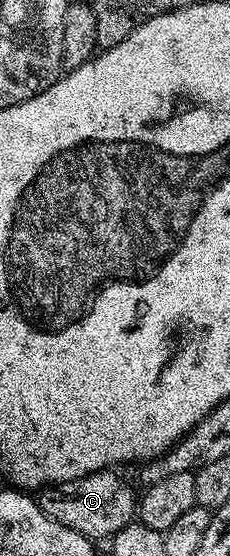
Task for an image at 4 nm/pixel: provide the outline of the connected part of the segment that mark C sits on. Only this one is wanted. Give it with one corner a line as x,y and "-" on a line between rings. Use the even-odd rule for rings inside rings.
115,471
90,473
76,481
66,481
50,486
38,494
39,506
57,523
81,535
110,539
117,531
132,524
137,517
137,493
127,481
122,481

